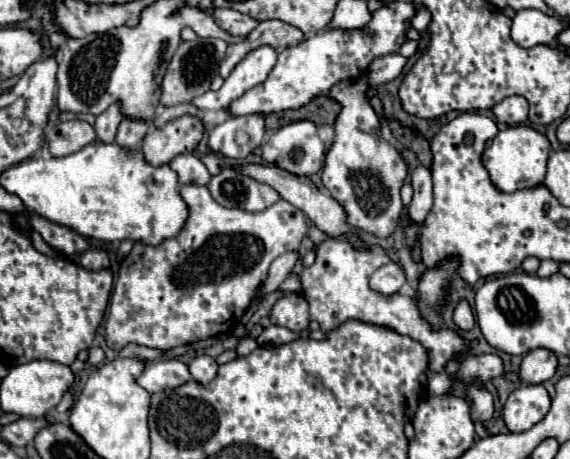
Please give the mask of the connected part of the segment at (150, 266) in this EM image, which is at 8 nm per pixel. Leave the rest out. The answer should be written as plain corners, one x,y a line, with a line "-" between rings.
181,185
179,195
189,209
183,229
175,237
169,237
155,247
137,241
131,253
119,265
105,321
105,339
107,345
115,351
127,343
171,349
229,333
235,325
241,323
241,317
245,315
249,303
257,295
257,289
267,277
271,261
287,251
297,253
307,233
305,213
285,199
279,199
261,213
247,213
243,209
221,207
205,185

